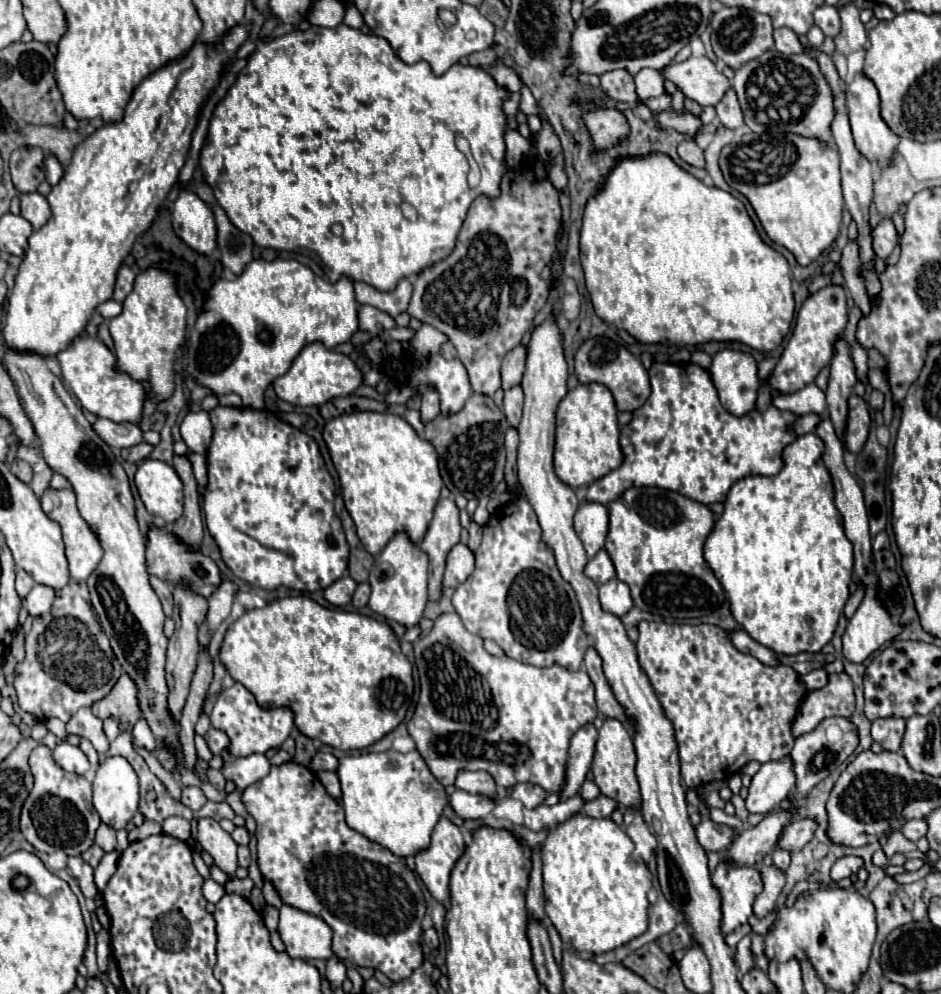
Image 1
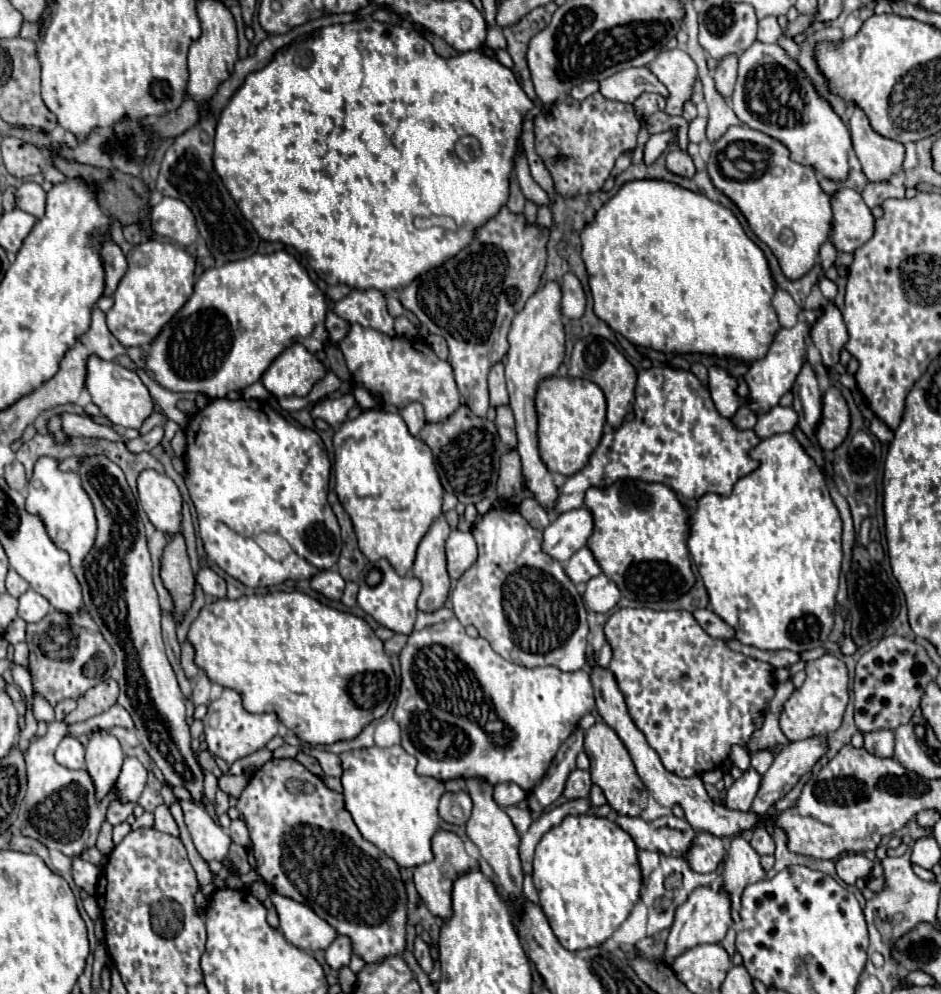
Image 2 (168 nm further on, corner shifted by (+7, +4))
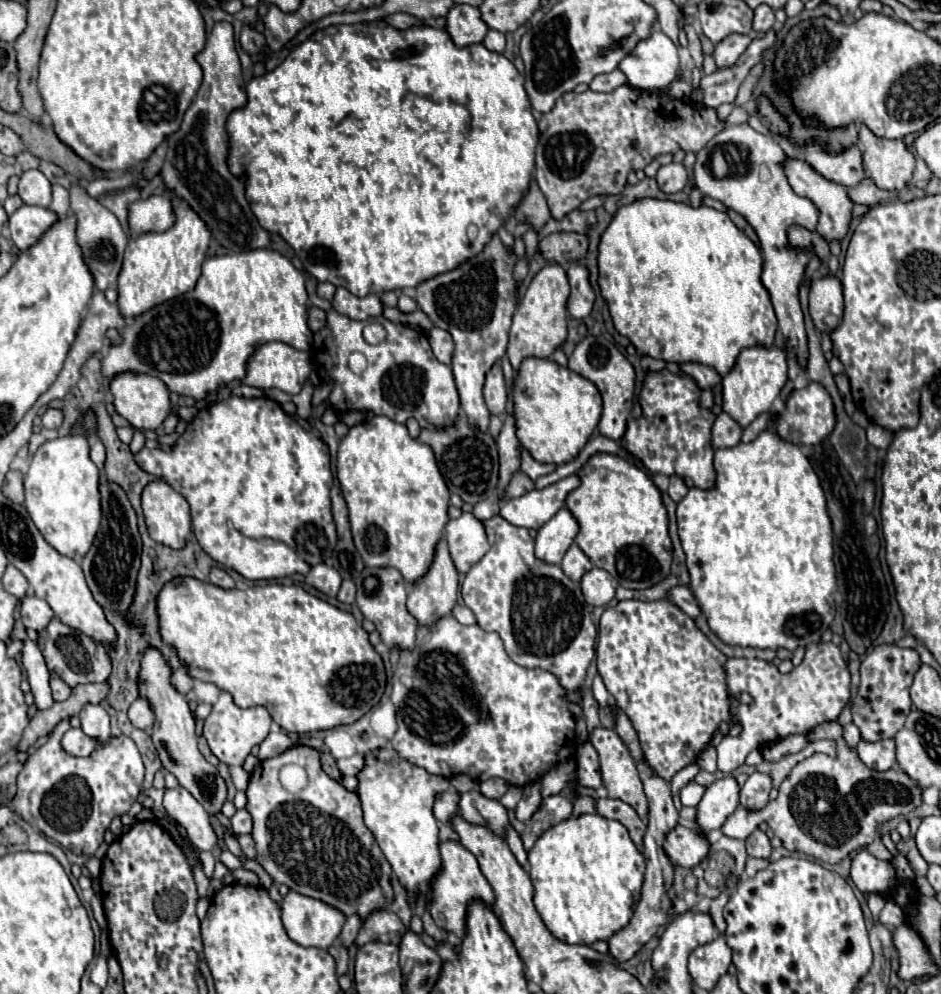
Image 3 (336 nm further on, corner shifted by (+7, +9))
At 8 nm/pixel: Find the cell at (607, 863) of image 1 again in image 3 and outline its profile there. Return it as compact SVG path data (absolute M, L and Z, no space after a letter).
M583 814L579 818L567 818L549 830L545 830L535 846L529 850L529 876L535 888L533 904L551 930L551 934L567 944L593 944L597 940L609 940L615 932L623 930L633 908L641 898L641 884L645 874L643 854L635 848L627 828L617 820L607 820L599 814Z

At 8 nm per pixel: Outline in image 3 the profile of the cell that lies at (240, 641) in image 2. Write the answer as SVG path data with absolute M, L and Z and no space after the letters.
M173 578L169 582L163 584L161 592L157 594L157 620L159 620L159 634L161 640L171 646L177 652L177 658L181 660L181 664L187 668L187 674L195 680L201 682L211 682L215 684L219 690L225 690L233 696L233 702L239 708L251 708L251 706L263 706L267 708L267 712L271 714L271 718L285 730L285 732L315 732L315 730L329 730L341 724L353 724L355 720L359 720L365 712L369 712L383 696L385 690L385 668L383 668L383 660L381 656L373 650L373 646L369 644L369 636L367 632L361 628L361 624L349 614L343 612L335 606L331 606L329 602L305 592L301 586L283 586L283 584L265 584L265 586L253 586L247 590L225 590L219 588L211 582L201 582L197 578Z

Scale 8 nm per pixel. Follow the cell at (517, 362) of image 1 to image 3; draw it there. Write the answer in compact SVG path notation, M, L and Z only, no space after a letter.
M493 366L487 372L485 378L485 388L483 388L483 398L491 414L503 416L507 410L507 388L503 382L503 372L499 366Z

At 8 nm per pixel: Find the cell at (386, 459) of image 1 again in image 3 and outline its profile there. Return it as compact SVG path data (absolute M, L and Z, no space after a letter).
M373 416L367 422L353 426L339 444L337 478L349 506L349 522L355 548L363 562L371 568L397 568L407 584L419 582L435 558L435 546L443 538L443 528L449 522L449 490L437 468L433 450L427 444L413 440L403 424L387 416Z

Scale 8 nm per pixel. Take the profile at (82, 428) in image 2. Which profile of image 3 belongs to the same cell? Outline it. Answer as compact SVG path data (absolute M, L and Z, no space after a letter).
M49 408L49 410L41 416L43 428L59 428L59 426L61 426L61 420L63 420L61 410L53 410L53 408Z

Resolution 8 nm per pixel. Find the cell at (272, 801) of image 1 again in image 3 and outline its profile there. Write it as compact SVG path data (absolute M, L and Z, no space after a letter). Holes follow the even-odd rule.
M293 746L283 754L263 760L251 772L251 780L247 786L247 810L253 816L253 838L257 848L257 862L265 868L265 872L277 884L287 884L293 892L303 896L311 896L323 900L345 916L359 914L363 920L393 902L393 888L391 888L391 864L383 856L381 848L377 846L371 830L363 822L361 800L355 792L345 790L339 782L329 778L321 768L321 752L311 746ZM285 764L297 764L307 770L309 782L307 786L291 794L279 782L279 770Z

